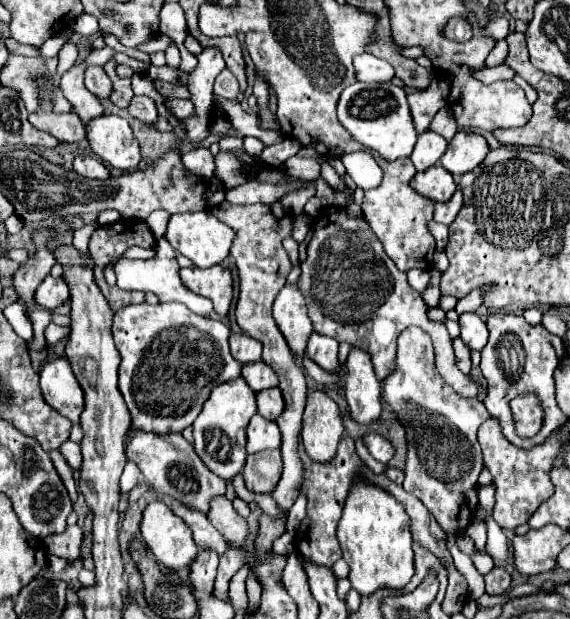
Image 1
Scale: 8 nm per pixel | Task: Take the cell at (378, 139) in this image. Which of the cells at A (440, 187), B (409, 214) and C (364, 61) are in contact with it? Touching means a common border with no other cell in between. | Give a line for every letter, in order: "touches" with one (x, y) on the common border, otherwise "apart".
A: apart
B: touches (390, 160)
C: touches (373, 82)

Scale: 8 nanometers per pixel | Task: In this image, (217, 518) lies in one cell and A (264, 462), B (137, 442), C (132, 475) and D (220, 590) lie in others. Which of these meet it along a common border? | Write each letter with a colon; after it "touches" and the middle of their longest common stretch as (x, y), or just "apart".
A: apart
B: touches (211, 502)
C: apart
D: touches (239, 547)

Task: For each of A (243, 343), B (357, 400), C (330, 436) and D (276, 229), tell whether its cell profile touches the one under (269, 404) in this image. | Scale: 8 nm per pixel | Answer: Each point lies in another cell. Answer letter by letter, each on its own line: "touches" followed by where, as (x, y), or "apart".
A: apart
B: apart
C: apart
D: touches (284, 402)

